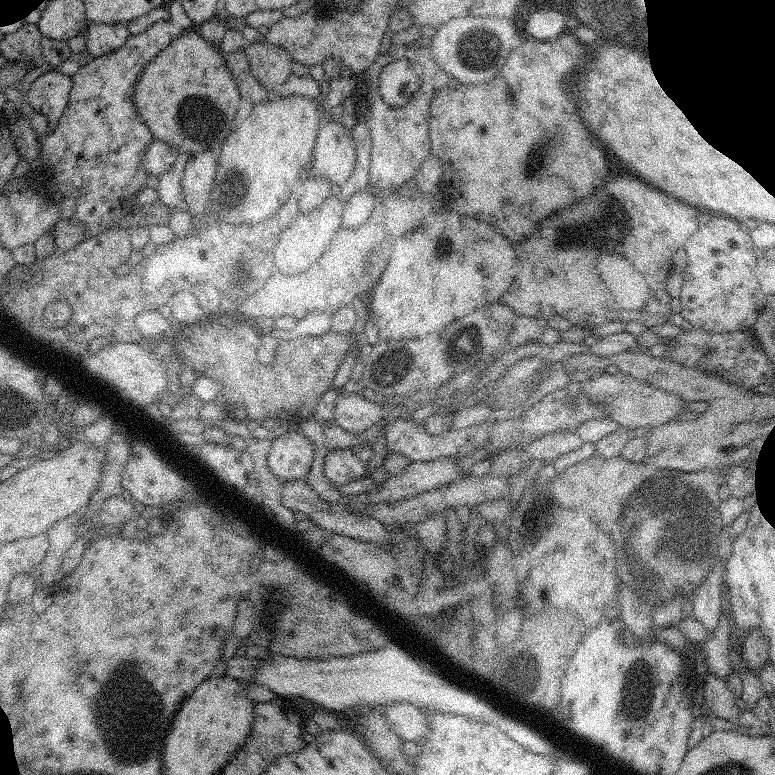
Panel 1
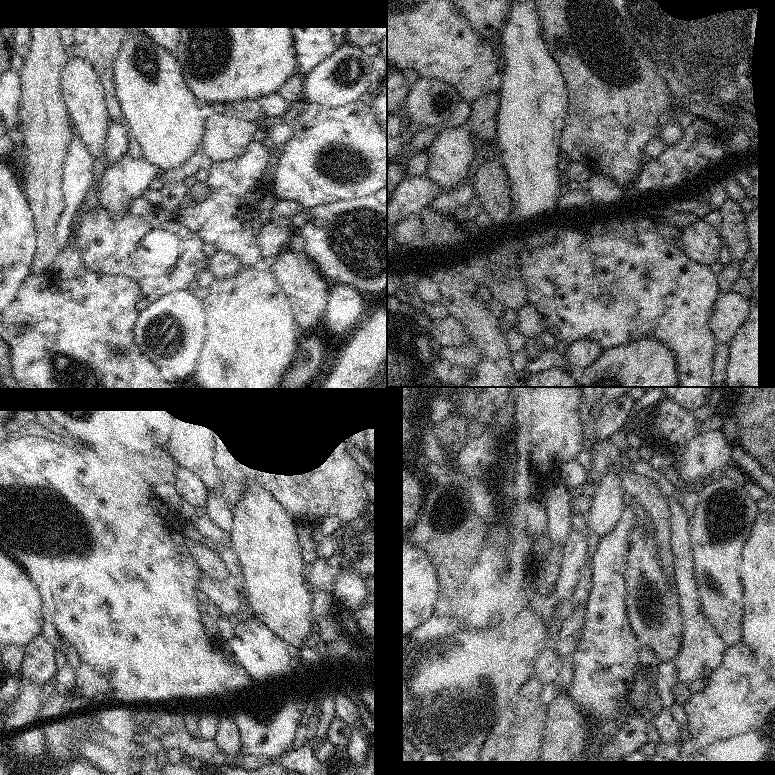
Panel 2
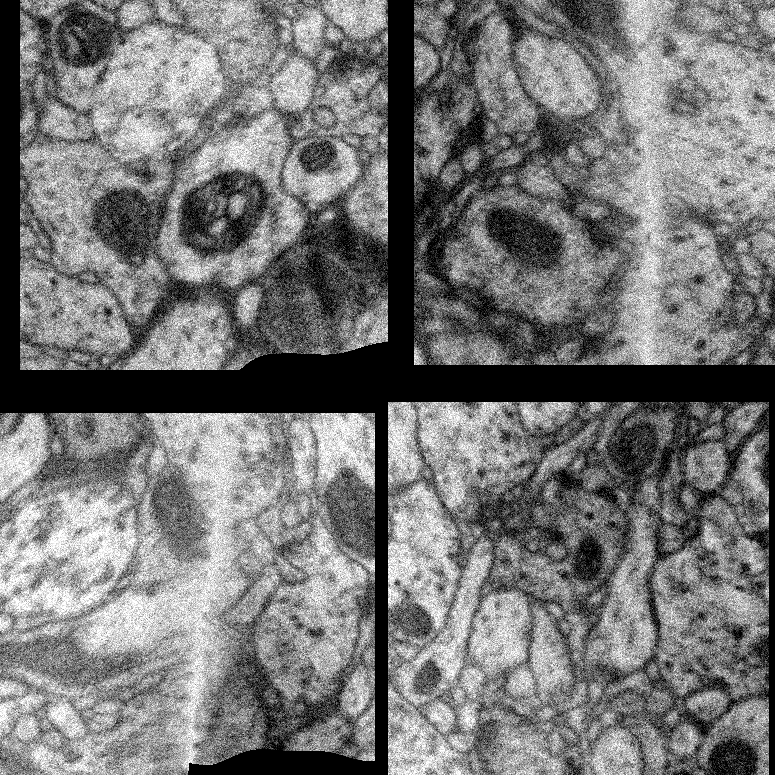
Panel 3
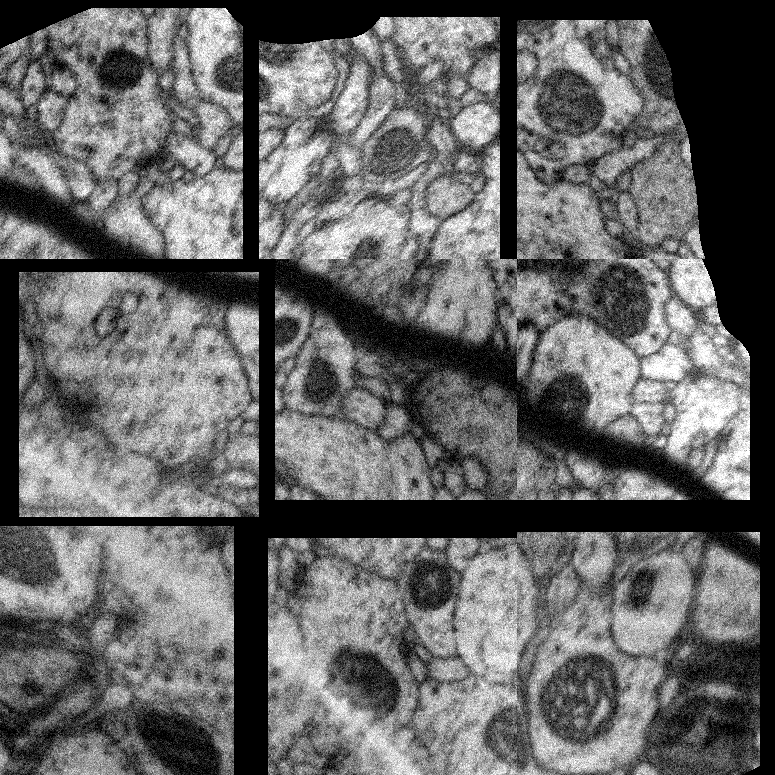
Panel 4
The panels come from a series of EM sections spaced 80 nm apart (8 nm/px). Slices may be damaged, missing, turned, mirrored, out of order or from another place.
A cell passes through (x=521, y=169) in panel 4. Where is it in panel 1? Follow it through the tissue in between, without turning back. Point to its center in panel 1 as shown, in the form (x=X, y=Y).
(x=98, y=152)

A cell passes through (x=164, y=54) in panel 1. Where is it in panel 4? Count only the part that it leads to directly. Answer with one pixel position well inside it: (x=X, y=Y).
(x=584, y=376)

